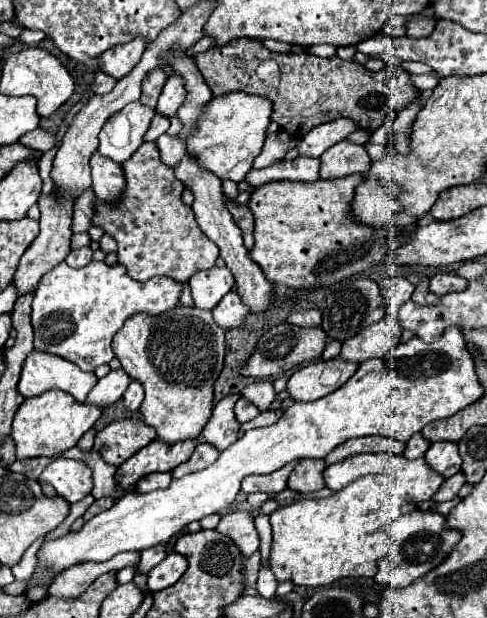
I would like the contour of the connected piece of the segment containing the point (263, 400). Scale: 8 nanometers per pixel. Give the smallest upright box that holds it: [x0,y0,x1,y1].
[242,380,276,412]

